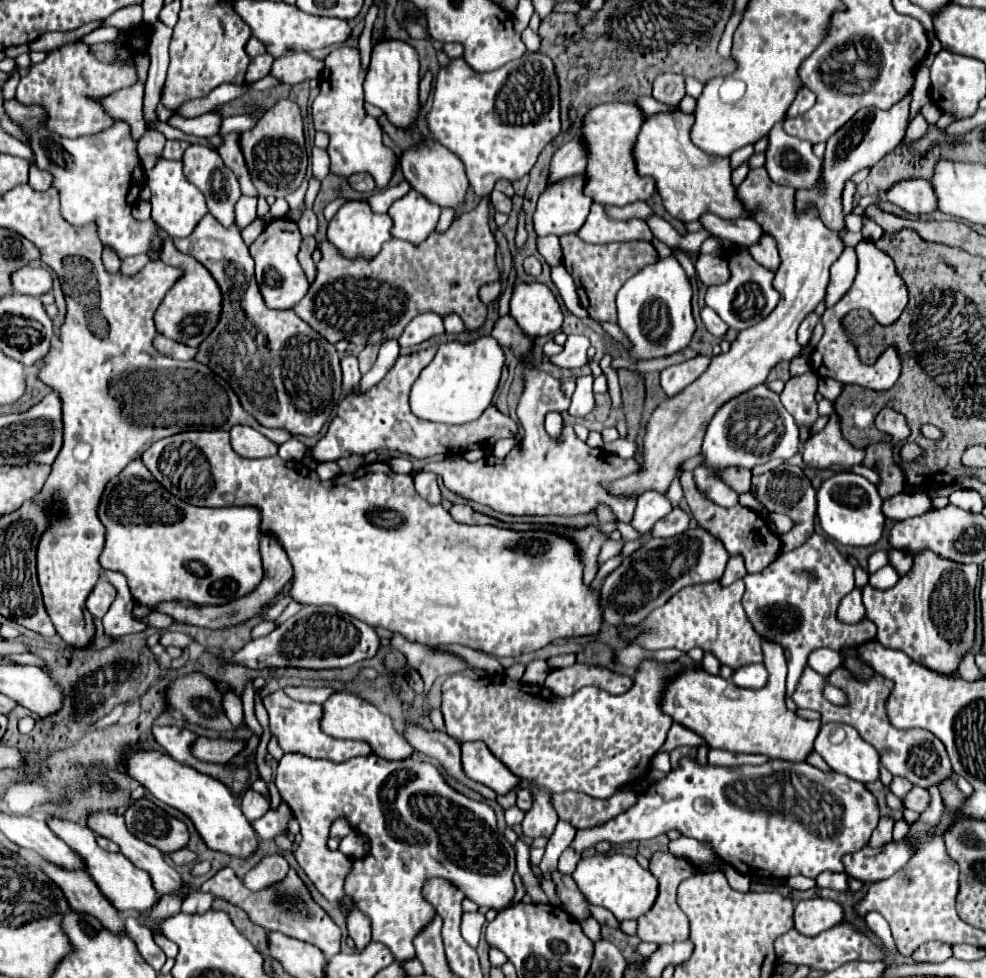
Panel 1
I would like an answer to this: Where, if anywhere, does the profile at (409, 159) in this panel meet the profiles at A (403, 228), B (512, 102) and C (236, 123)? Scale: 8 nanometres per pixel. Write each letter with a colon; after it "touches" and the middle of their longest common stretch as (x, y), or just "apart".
A: touches (426, 198)
B: touches (459, 160)
C: apart

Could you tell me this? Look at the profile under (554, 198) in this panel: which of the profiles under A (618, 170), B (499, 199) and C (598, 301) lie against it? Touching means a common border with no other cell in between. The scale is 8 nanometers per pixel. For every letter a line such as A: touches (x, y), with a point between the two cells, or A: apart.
A: touches (583, 189)
B: apart
C: touches (568, 233)

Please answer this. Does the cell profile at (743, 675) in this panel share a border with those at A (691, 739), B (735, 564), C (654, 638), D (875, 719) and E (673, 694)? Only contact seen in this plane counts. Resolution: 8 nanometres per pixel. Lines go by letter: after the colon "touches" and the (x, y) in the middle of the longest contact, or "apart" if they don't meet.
A: apart
B: apart
C: touches (748, 664)
D: apart
E: touches (753, 688)

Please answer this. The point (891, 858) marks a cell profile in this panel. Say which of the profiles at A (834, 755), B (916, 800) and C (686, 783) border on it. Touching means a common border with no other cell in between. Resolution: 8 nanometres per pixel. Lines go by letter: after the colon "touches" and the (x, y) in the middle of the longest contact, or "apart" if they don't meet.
A: apart
B: apart
C: touches (850, 854)

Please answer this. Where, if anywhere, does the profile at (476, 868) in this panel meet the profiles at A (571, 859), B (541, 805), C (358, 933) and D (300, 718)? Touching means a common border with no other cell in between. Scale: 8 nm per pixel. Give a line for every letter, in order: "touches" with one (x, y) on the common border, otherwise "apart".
A: apart
B: apart
C: touches (366, 917)
D: touches (327, 758)

